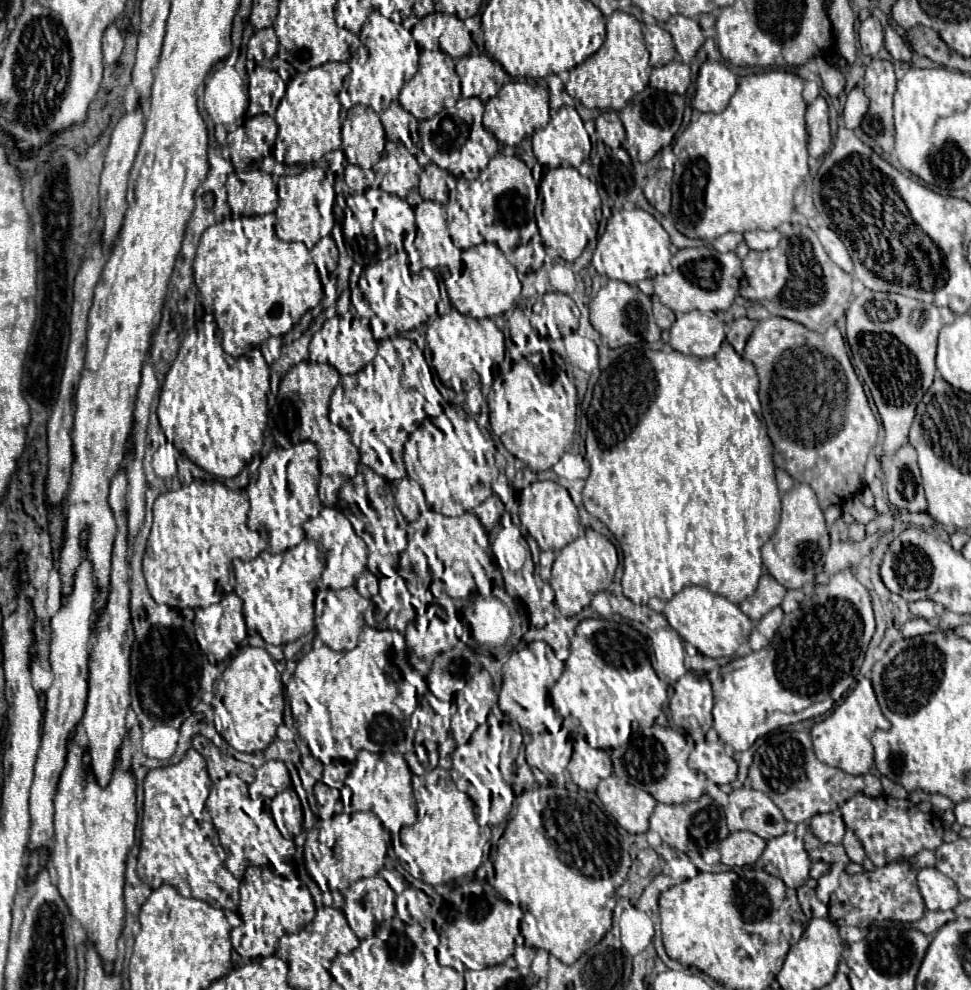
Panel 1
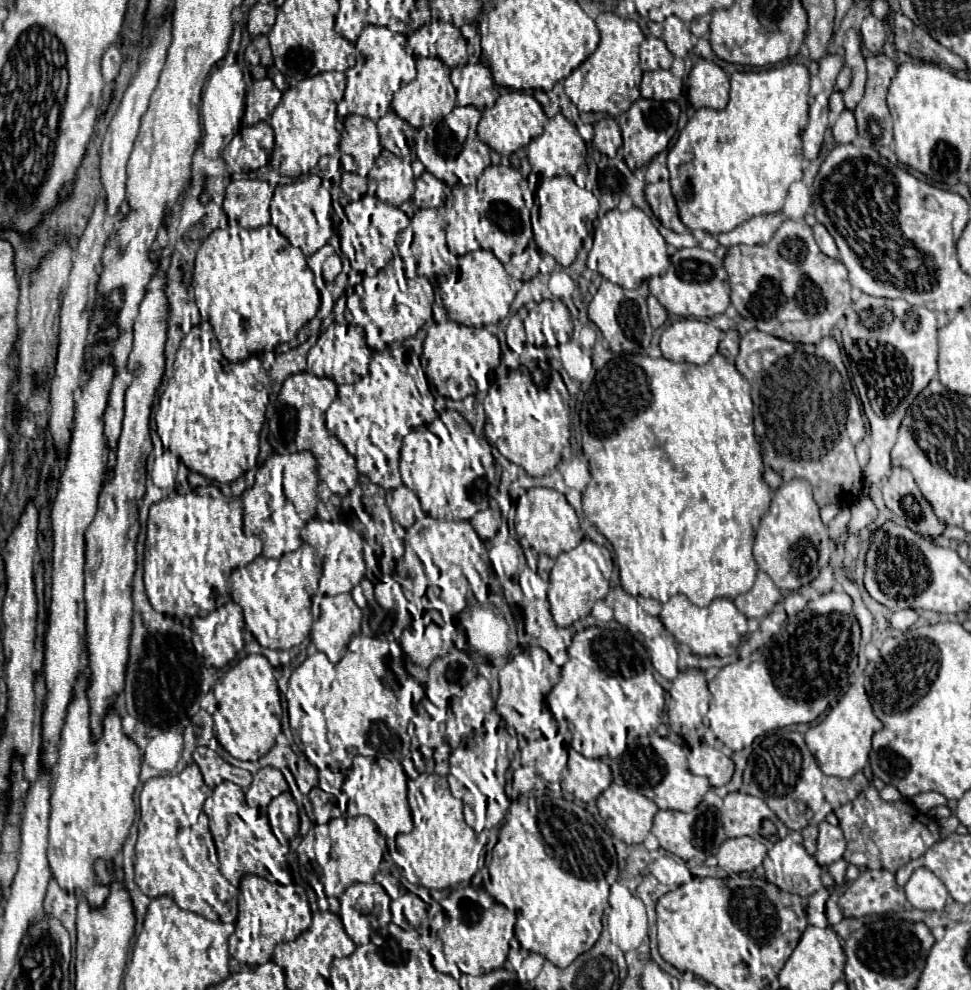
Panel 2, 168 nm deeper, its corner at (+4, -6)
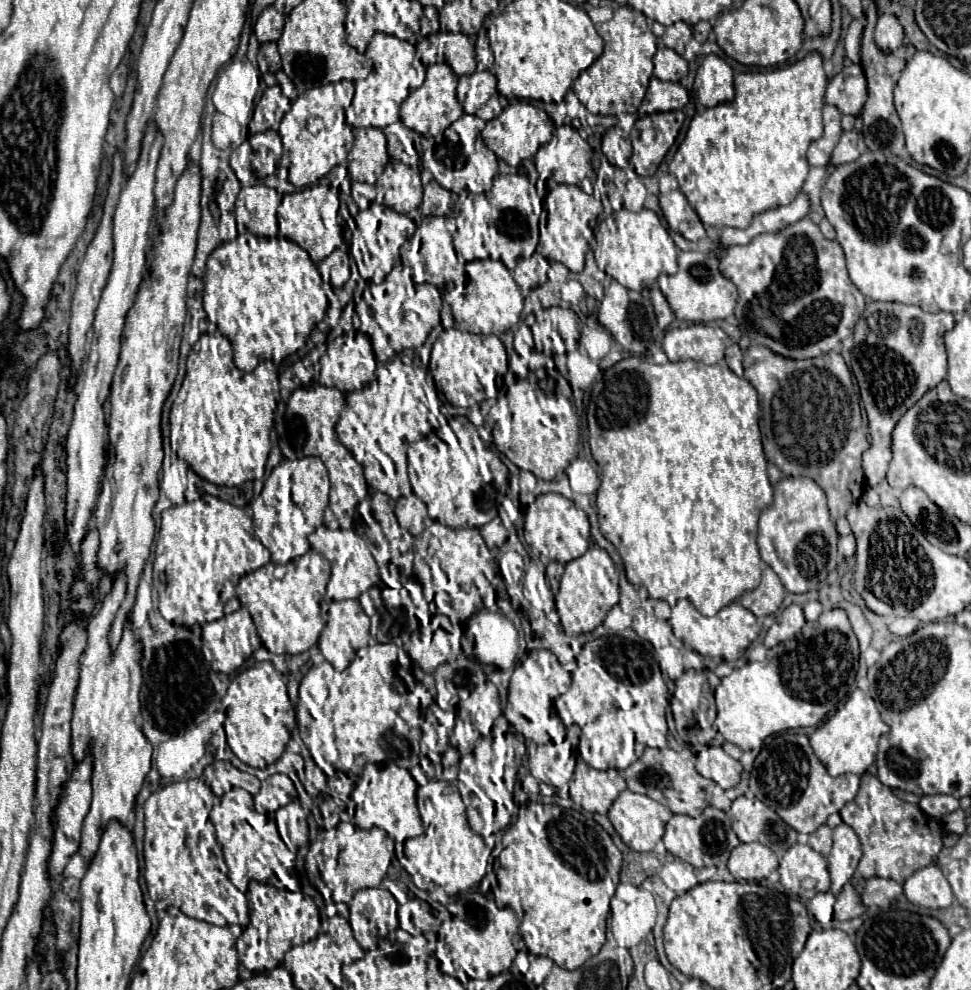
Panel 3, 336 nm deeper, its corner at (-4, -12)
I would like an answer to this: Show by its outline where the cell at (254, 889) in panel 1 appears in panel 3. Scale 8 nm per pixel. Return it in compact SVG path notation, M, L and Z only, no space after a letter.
M254 880L250 882L246 896L250 908L250 922L237 939L236 949L240 963L250 972L260 974L260 972L274 970L276 966L280 966L284 954L290 948L310 942L318 936L320 914L310 896L304 896L302 892L278 890L270 884L260 884Z

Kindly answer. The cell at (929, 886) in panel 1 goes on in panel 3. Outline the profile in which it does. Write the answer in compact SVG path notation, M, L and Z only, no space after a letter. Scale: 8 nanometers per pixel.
M936 864L914 872L914 876L910 876L902 888L904 896L916 906L940 910L948 908L954 902L952 888Z

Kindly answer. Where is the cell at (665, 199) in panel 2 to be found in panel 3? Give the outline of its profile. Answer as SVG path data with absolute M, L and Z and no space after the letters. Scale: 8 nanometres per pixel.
M680 190L662 194L660 206L668 220L670 230L680 232L686 240L692 240L692 242L698 242L700 238L706 236L706 230L698 218L698 214L692 210L692 206L686 202L686 196Z

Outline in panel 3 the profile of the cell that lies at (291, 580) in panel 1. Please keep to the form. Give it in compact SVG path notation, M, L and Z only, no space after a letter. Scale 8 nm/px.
M310 550L284 566L266 564L240 578L236 594L240 604L250 612L262 644L274 654L300 654L312 648L324 628L320 600L330 580L330 562Z

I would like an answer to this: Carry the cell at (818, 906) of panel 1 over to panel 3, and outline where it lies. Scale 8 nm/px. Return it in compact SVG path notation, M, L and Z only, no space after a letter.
M848 824L836 826L832 830L832 836L834 836L834 846L828 856L828 872L832 878L830 890L838 894L842 886L854 876L858 862L862 858L862 848L858 834Z

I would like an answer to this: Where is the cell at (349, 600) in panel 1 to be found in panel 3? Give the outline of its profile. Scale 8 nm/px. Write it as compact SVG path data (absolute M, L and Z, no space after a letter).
M358 600L330 602L328 622L320 634L318 648L324 658L342 672L360 648L370 642L370 618L362 612Z

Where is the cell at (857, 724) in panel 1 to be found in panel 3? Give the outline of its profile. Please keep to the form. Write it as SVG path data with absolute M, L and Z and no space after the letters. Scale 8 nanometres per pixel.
M854 690L852 696L846 700L846 704L814 730L814 734L810 736L810 746L814 748L814 754L826 766L830 776L840 776L848 772L860 776L874 762L878 750L878 738L884 732L888 732L888 726L882 722L872 696L862 690Z

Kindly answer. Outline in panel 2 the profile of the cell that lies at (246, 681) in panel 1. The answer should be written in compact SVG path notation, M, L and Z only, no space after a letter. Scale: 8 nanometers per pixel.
M248 654L234 664L212 690L216 707L206 710L214 720L214 734L222 748L238 760L262 758L281 732L283 709L274 671L262 654Z

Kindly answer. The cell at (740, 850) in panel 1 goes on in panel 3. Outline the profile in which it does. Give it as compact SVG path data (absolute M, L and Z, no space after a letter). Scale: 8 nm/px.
M740 844L732 850L728 868L736 880L762 880L778 868L778 856L764 844Z

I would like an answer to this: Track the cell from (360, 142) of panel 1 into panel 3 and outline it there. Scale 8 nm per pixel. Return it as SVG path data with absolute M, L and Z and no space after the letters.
M354 128L354 146L347 156L348 173L353 181L375 184L382 174L388 152L380 128Z

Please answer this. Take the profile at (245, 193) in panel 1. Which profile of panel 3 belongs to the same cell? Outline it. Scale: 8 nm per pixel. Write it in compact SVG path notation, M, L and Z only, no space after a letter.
M264 184L242 188L236 200L236 222L254 236L272 238L278 234L276 208L282 196Z

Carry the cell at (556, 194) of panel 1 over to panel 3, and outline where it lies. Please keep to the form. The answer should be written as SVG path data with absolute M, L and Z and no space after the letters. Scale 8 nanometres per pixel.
M560 184L558 188L554 188L554 192L548 198L544 198L544 204L552 204L552 208L546 206L546 216L548 216L546 234L552 236L554 240L552 256L546 256L546 258L566 264L570 272L582 272L584 254L588 250L588 240L592 238L592 230L602 212L602 204L594 196L588 196L580 186L568 186L568 184Z

